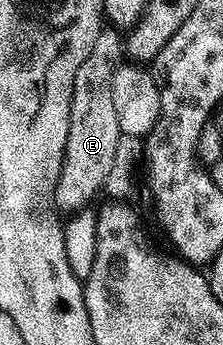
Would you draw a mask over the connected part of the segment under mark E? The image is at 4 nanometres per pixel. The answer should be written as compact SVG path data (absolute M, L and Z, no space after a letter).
M103 29L87 53L87 61L79 65L73 82L69 132L63 165L59 173L53 201L65 213L76 213L104 188L115 159L116 142L122 135L115 117L115 101L111 98L111 81L123 63L123 35L117 29Z

